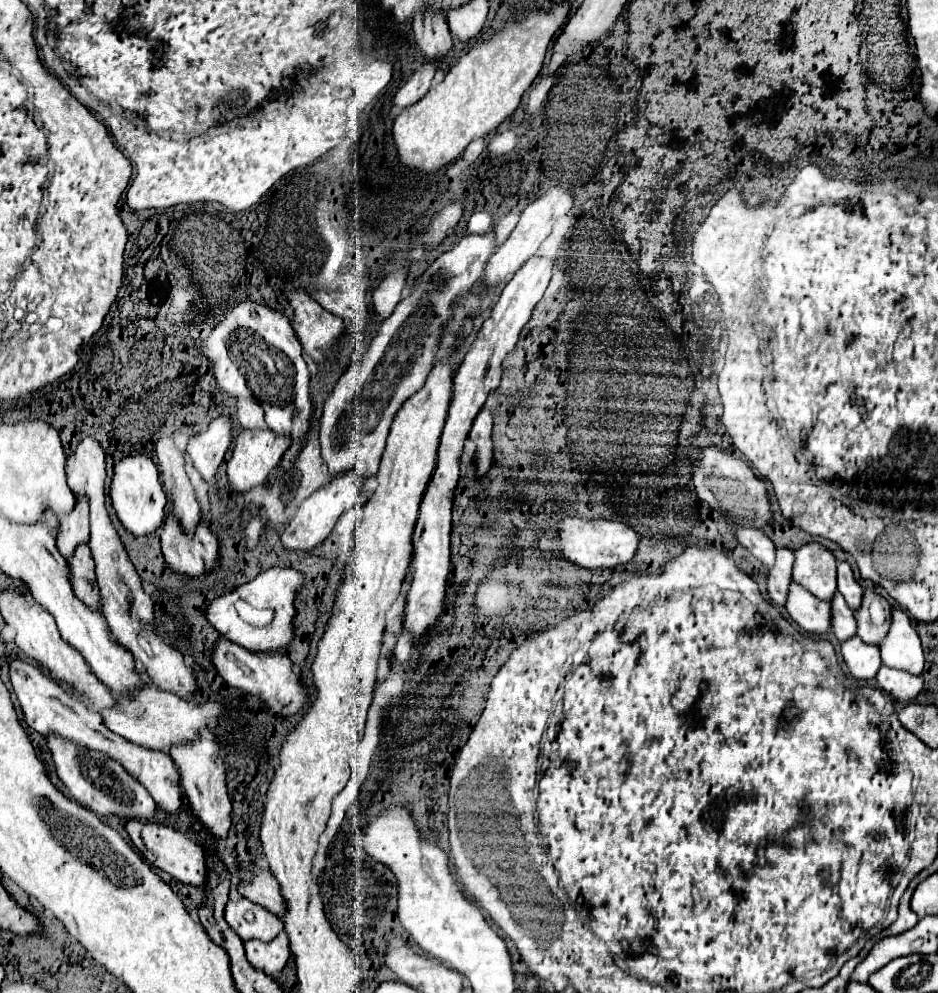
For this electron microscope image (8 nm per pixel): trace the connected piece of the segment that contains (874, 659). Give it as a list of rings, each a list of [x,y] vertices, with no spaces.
[[[858,636],[842,642],[842,656],[856,680],[872,680],[882,666],[878,646],[864,644]]]

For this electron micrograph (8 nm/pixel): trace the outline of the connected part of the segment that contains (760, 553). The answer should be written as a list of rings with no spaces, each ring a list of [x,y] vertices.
[[[734,526],[734,538],[740,542],[740,546],[744,546],[746,550],[750,550],[752,556],[756,556],[766,568],[770,568],[774,564],[774,552],[776,546],[770,538],[764,536],[762,530],[758,528],[742,528],[742,526]]]

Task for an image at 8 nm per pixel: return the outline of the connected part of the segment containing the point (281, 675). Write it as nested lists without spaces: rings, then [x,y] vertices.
[[[218,638],[214,646],[210,648],[210,662],[222,680],[234,688],[240,688],[248,694],[260,696],[264,704],[282,716],[292,716],[298,714],[306,702],[306,690],[298,682],[300,678],[292,670],[292,662],[288,656],[278,654],[278,652],[250,652],[238,644],[232,644],[226,638]]]

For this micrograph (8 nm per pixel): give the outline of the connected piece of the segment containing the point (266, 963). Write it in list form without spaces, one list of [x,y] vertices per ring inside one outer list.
[[[280,932],[274,940],[262,942],[262,940],[246,940],[244,942],[246,958],[252,966],[262,970],[264,974],[272,976],[280,972],[288,958],[290,958],[290,948],[288,948],[288,938],[284,932]]]

